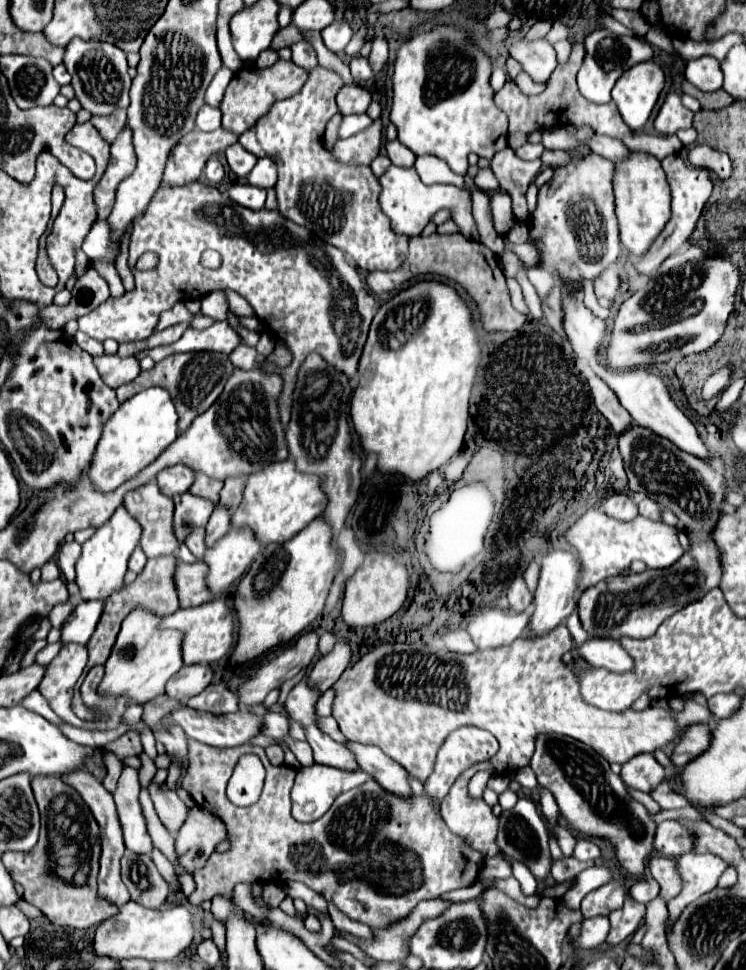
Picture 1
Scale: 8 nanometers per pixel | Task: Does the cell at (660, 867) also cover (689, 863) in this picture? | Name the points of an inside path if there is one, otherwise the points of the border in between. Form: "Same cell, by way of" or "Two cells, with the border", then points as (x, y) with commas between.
Two cells, with the border (668, 902), (674, 896), (677, 896), (680, 893), (681, 887), (683, 887), (683, 881), (681, 881), (680, 875), (677, 873), (677, 859)

